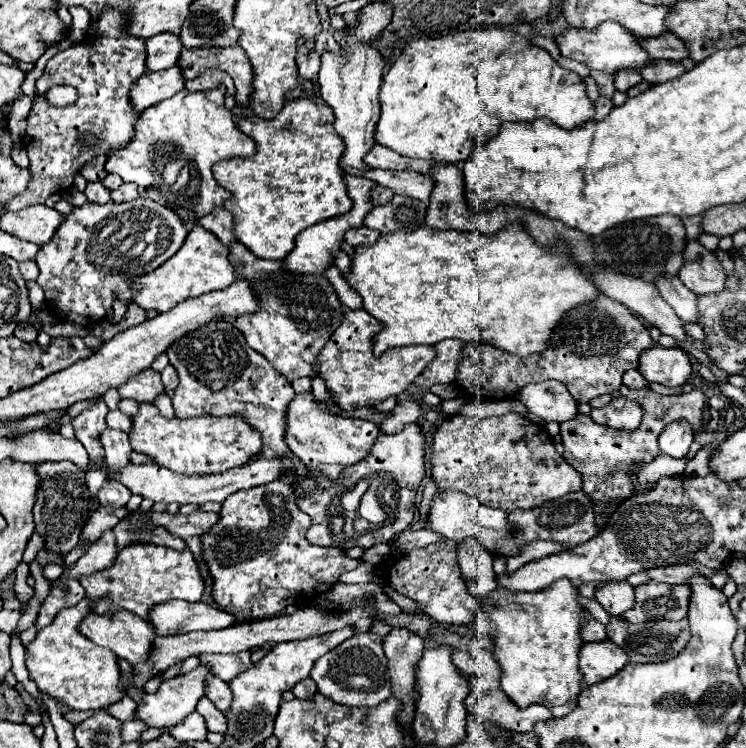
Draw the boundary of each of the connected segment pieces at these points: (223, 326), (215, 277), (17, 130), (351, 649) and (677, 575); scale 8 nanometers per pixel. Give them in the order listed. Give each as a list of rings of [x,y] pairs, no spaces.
[[[212,320],[210,324],[196,328],[196,332],[188,332],[188,336],[182,336],[176,344],[170,344],[166,354],[180,376],[180,386],[172,398],[178,418],[204,414],[242,416],[262,434],[264,450],[260,456],[288,456],[294,460],[296,470],[282,476],[282,482],[292,484],[298,474],[306,472],[306,466],[288,450],[284,442],[286,408],[294,398],[294,388],[262,354],[248,346],[238,328],[234,328],[228,320]]]
[[[196,224],[188,234],[186,242],[182,244],[180,252],[176,252],[176,256],[168,258],[166,264],[162,264],[160,268],[132,280],[132,288],[136,288],[136,296],[132,296],[132,302],[142,306],[144,310],[168,312],[180,300],[196,298],[206,292],[214,292],[218,288],[224,290],[234,280],[236,280],[236,274],[234,274],[234,266],[228,260],[228,248],[220,244],[220,240],[212,232]]]
[[[24,94],[14,100],[14,106],[12,106],[12,112],[8,118],[8,130],[10,130],[14,143],[20,143],[24,139],[30,106],[32,106],[32,100]]]
[[[354,634],[338,648],[324,654],[312,668],[310,678],[318,684],[318,692],[342,706],[376,706],[392,696],[382,638],[376,634]]]
[[[676,564],[676,566],[660,566],[660,568],[650,568],[644,572],[650,580],[654,582],[666,582],[666,584],[684,584],[688,578],[696,574],[696,570],[688,564]]]

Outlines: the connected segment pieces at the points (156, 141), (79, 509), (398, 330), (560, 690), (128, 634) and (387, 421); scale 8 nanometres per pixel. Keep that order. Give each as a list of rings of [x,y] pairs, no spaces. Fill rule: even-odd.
[[[216,88],[208,92],[180,90],[172,98],[162,100],[140,112],[132,144],[108,152],[104,168],[106,172],[118,174],[124,182],[136,184],[140,198],[150,198],[154,202],[160,202],[162,206],[174,210],[182,220],[188,220],[190,214],[196,214],[196,218],[206,216],[212,208],[222,206],[224,200],[230,198],[230,192],[226,192],[216,184],[212,176],[212,164],[222,158],[252,156],[254,152],[256,152],[254,140],[236,128],[232,112],[226,110],[224,106],[224,90]],[[168,148],[172,148],[172,156],[178,154],[186,156],[186,168],[184,174],[180,174],[180,178],[184,176],[182,188],[178,188],[180,182],[166,186],[158,172],[160,168],[154,162],[152,150],[168,150]]]
[[[42,462],[38,464],[38,488],[36,488],[36,504],[32,508],[34,514],[34,532],[44,538],[44,550],[64,556],[78,542],[84,524],[90,516],[90,496],[84,478],[84,470],[70,462]]]
[[[510,224],[496,236],[456,230],[442,232],[428,226],[414,232],[384,234],[374,244],[354,248],[350,272],[344,278],[360,294],[362,308],[384,324],[374,336],[374,356],[382,356],[384,350],[398,346],[434,346],[446,338],[482,342],[516,356],[530,356],[548,348],[550,332],[562,320],[564,312],[600,294],[570,260],[564,246],[544,248],[536,244],[522,224]]]
[[[558,580],[542,592],[506,592],[496,588],[488,600],[480,600],[480,612],[484,612],[496,624],[494,634],[488,638],[492,642],[492,656],[496,658],[502,674],[500,688],[518,708],[544,704],[550,708],[554,718],[564,718],[576,708],[576,698],[582,690],[582,674],[578,670],[578,650],[582,638],[578,632],[582,618],[588,616],[588,610],[576,602],[576,596],[578,590],[570,584],[570,580]]]
[[[116,610],[112,614],[94,614],[94,612],[90,612],[80,622],[78,628],[80,628],[80,634],[84,634],[96,646],[110,648],[118,658],[124,658],[130,664],[144,662],[150,656],[152,640],[156,638],[156,634],[152,632],[152,624],[148,620],[140,620],[140,616],[132,616],[132,612],[126,612],[126,610]]]
[[[404,400],[400,404],[396,404],[396,408],[388,414],[388,418],[384,418],[380,422],[380,432],[382,434],[396,434],[400,432],[406,424],[412,424],[418,420],[418,416],[422,414],[422,408],[418,402],[414,400]]]

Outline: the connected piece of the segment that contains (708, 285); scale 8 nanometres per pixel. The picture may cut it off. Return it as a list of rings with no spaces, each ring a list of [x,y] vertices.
[[[686,240],[684,248],[684,268],[680,268],[678,278],[690,288],[694,294],[716,294],[724,290],[726,272],[718,258],[706,250],[696,240]]]

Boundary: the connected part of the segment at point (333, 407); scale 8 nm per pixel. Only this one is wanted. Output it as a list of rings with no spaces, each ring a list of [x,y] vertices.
[[[320,376],[312,378],[312,393],[315,399],[323,402],[331,413],[337,414],[340,411],[340,408],[331,400],[325,382]]]

